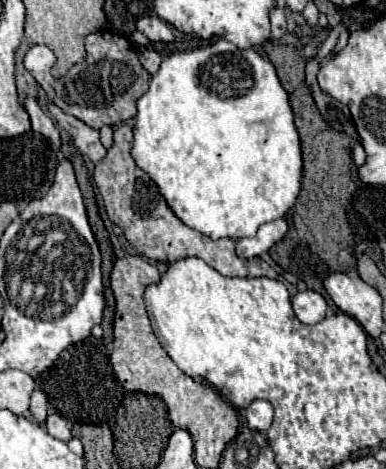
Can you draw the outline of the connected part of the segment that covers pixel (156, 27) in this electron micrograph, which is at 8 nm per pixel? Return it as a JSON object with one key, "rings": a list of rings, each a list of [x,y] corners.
{"rings":[[[142,16],[136,22],[136,30],[142,32],[152,42],[170,42],[174,38],[172,28],[158,16]]]}

